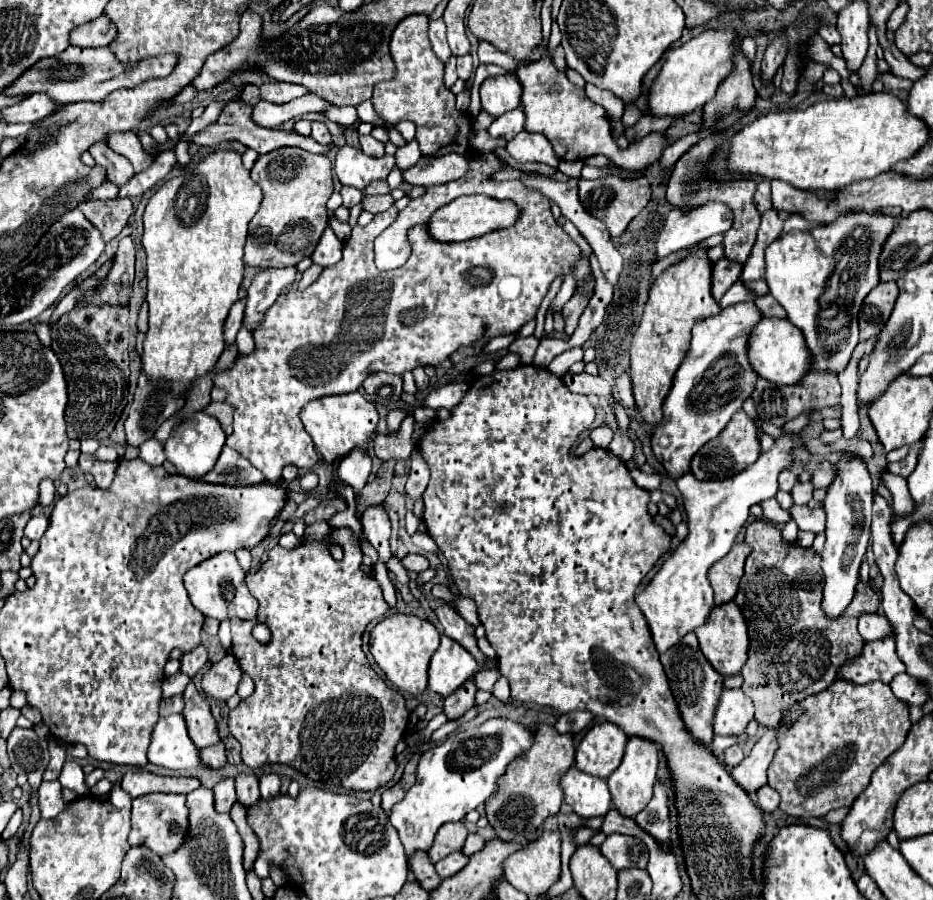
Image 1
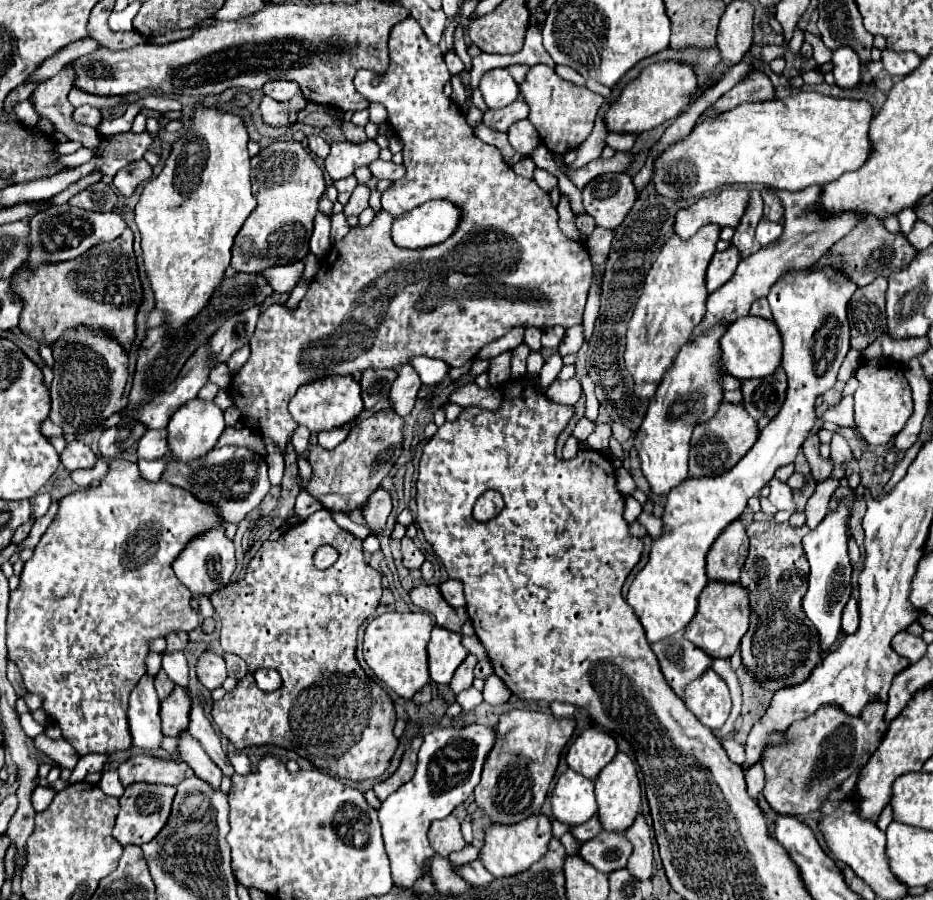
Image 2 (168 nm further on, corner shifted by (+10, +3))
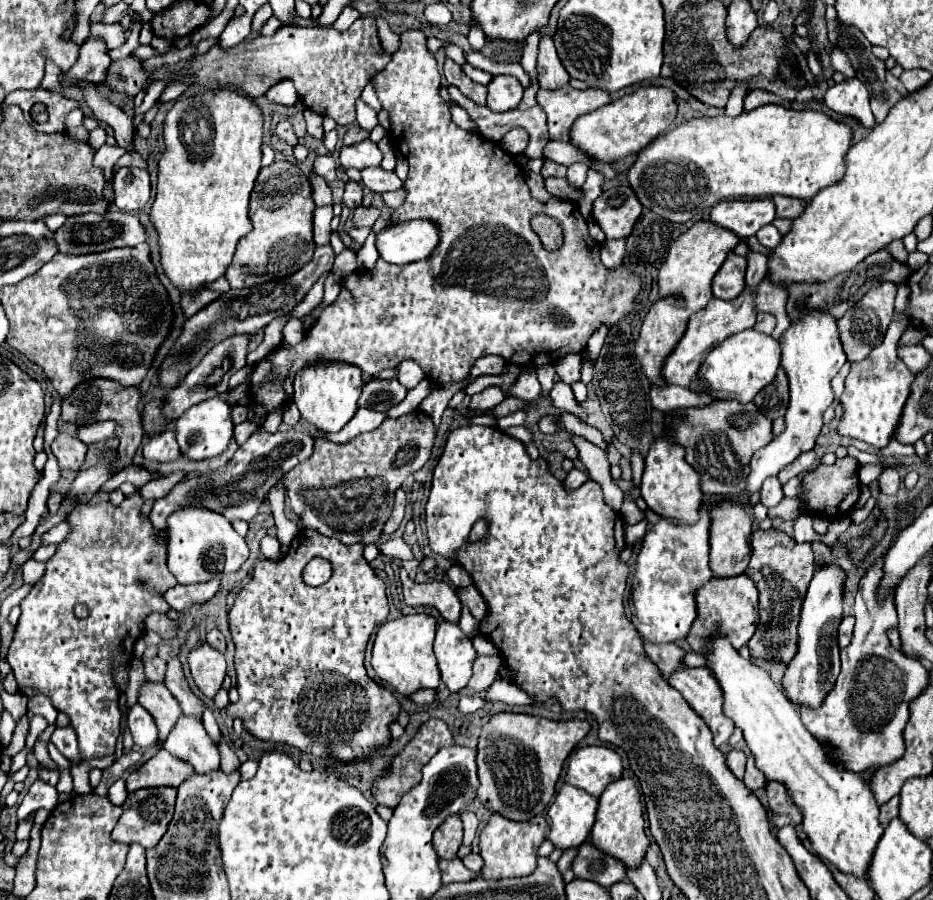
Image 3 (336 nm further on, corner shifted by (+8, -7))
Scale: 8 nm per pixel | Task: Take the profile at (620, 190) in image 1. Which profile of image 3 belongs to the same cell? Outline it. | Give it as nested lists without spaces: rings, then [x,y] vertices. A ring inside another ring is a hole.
[[[617,186],[603,192],[593,204],[593,218],[607,238],[627,238],[643,214],[635,192],[629,186]]]

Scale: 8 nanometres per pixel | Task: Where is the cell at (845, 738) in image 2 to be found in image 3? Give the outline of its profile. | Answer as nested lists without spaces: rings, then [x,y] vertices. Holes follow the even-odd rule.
[[[767,782],[767,796],[769,796],[769,808],[773,812],[771,822],[777,828],[801,824],[801,810],[791,802],[783,784]]]

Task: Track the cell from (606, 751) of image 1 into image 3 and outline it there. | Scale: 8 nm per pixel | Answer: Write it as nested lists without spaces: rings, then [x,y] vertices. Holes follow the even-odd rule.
[[[585,746],[569,758],[565,782],[599,798],[605,786],[621,776],[623,762],[615,750],[607,746]]]

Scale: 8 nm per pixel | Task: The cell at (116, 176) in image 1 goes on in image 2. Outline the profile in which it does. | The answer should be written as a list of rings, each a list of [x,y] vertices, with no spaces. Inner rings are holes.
[[[63,68],[57,76],[41,82],[35,92],[31,94],[33,110],[39,116],[45,116],[53,122],[55,130],[69,136],[69,140],[81,142],[85,148],[89,148],[93,154],[97,154],[101,146],[101,136],[91,126],[75,124],[71,120],[73,106],[67,100],[69,90],[73,88],[73,70]]]

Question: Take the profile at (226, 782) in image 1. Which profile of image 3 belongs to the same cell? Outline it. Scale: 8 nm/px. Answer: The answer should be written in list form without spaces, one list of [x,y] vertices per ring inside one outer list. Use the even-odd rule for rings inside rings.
[[[181,716],[169,732],[163,748],[181,760],[193,764],[195,772],[205,774],[219,768],[219,750],[195,716]]]

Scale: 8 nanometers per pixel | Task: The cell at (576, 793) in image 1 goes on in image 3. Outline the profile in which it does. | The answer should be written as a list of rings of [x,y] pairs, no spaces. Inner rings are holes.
[[[565,784],[549,806],[547,840],[559,848],[569,850],[581,846],[593,828],[597,812],[597,798],[577,786]]]

